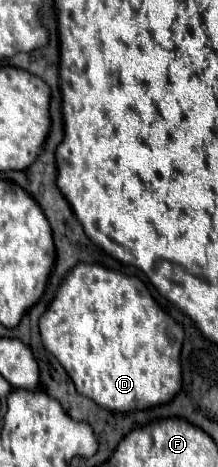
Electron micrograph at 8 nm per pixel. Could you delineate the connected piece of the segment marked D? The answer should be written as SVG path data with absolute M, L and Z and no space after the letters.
M79 263L63 279L53 303L49 305L49 309L43 313L43 317L39 321L39 331L41 331L41 339L43 339L45 349L65 367L65 371L69 373L71 381L77 387L77 391L81 395L93 399L97 405L109 409L109 411L127 413L127 411L135 411L135 409L149 409L149 407L155 407L155 405L163 405L163 403L169 403L175 397L175 393L181 389L179 353L181 353L181 345L183 345L183 329L167 315L165 310L153 301L147 285L137 277L129 277L129 275L119 273L119 271L113 271L113 269L107 269L107 267L101 267L101 265L93 265L93 263Z

